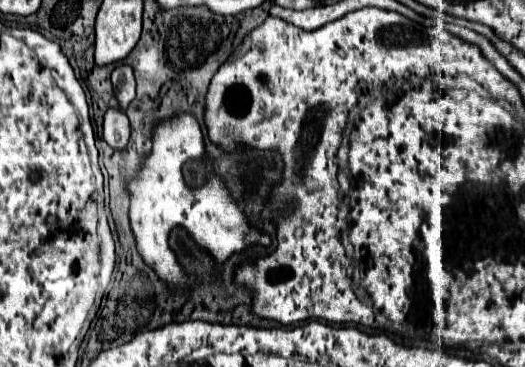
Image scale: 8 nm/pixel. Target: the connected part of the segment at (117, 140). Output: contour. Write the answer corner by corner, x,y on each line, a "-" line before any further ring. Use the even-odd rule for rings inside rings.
109,107
105,111
103,137
115,149
123,149
127,145
127,141
129,141
129,119
121,109

